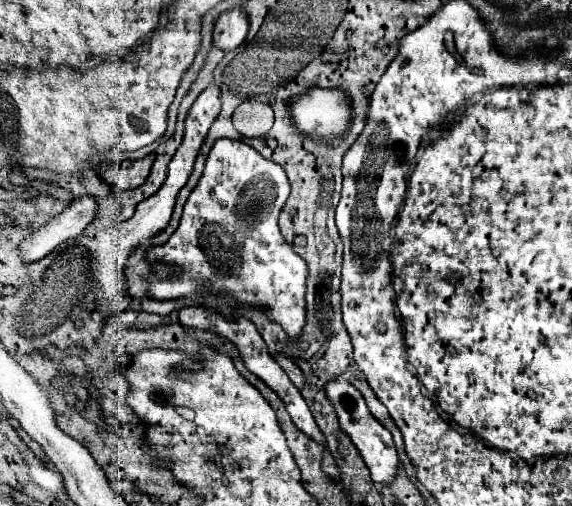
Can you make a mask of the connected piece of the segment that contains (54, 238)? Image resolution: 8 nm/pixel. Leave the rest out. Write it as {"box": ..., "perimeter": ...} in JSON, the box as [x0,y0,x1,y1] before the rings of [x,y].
{"box":[19,196,97,262],"perimeter":[[[81,196],[73,200],[59,216],[51,218],[43,228],[35,230],[19,244],[25,262],[35,262],[53,252],[59,244],[77,238],[85,226],[95,218],[97,202],[93,196]]]}

